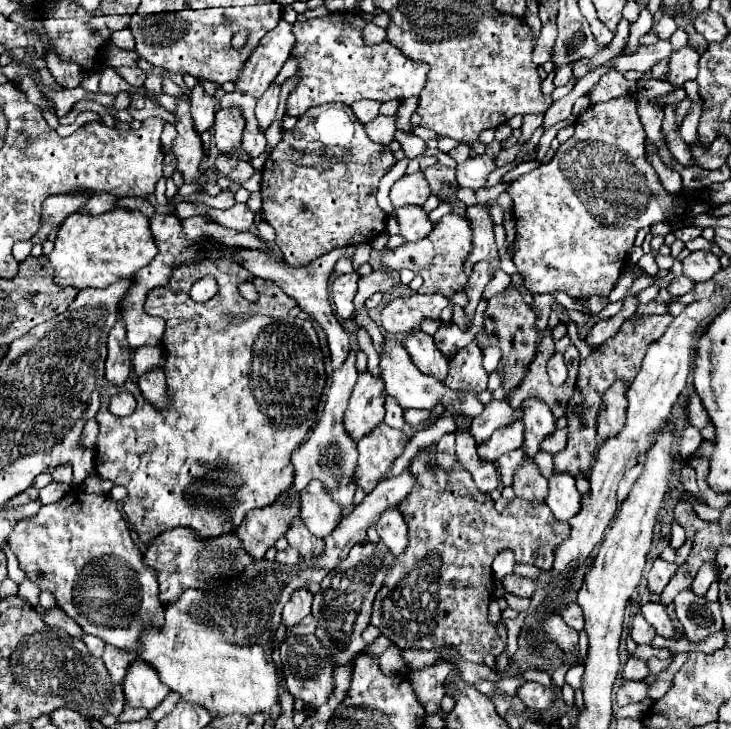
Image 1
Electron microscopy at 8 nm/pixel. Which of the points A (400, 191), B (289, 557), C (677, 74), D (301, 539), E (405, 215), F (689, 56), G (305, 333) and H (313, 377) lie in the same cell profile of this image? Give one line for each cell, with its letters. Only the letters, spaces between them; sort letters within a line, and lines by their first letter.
A
B
C F
D
E
G H

